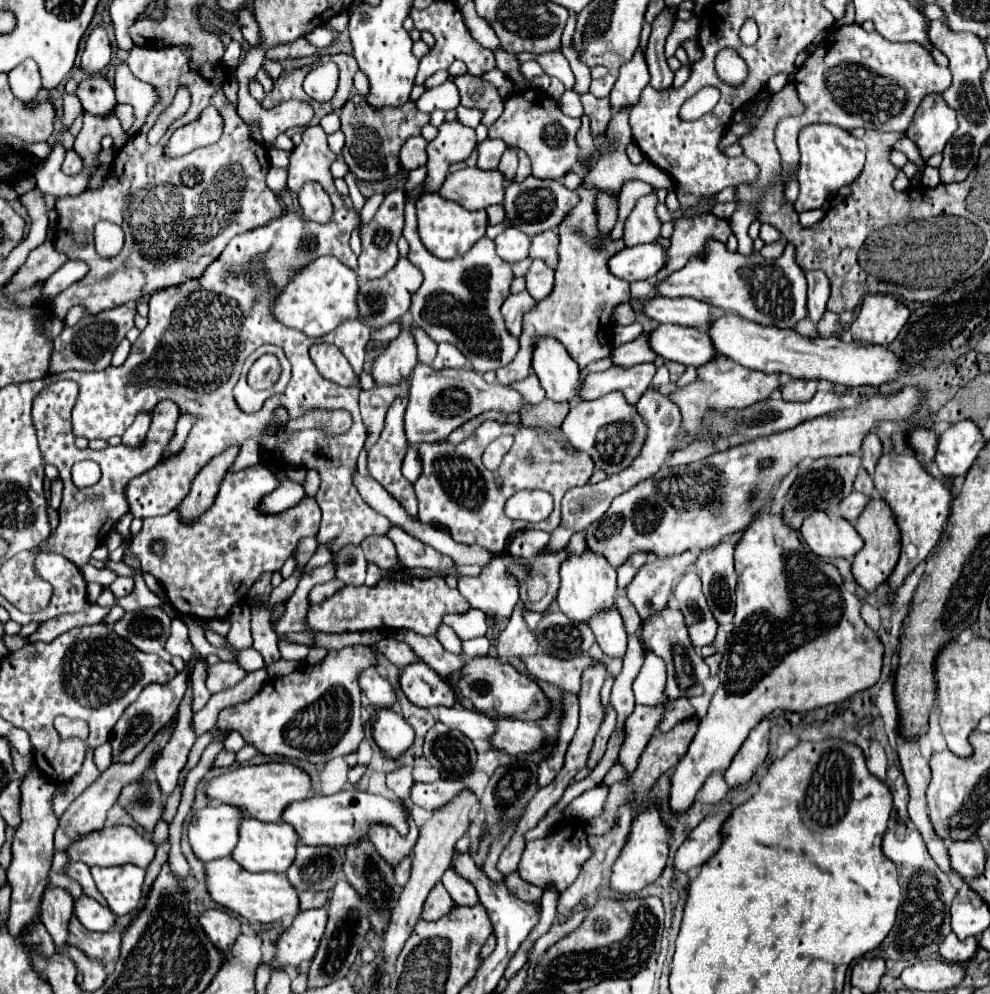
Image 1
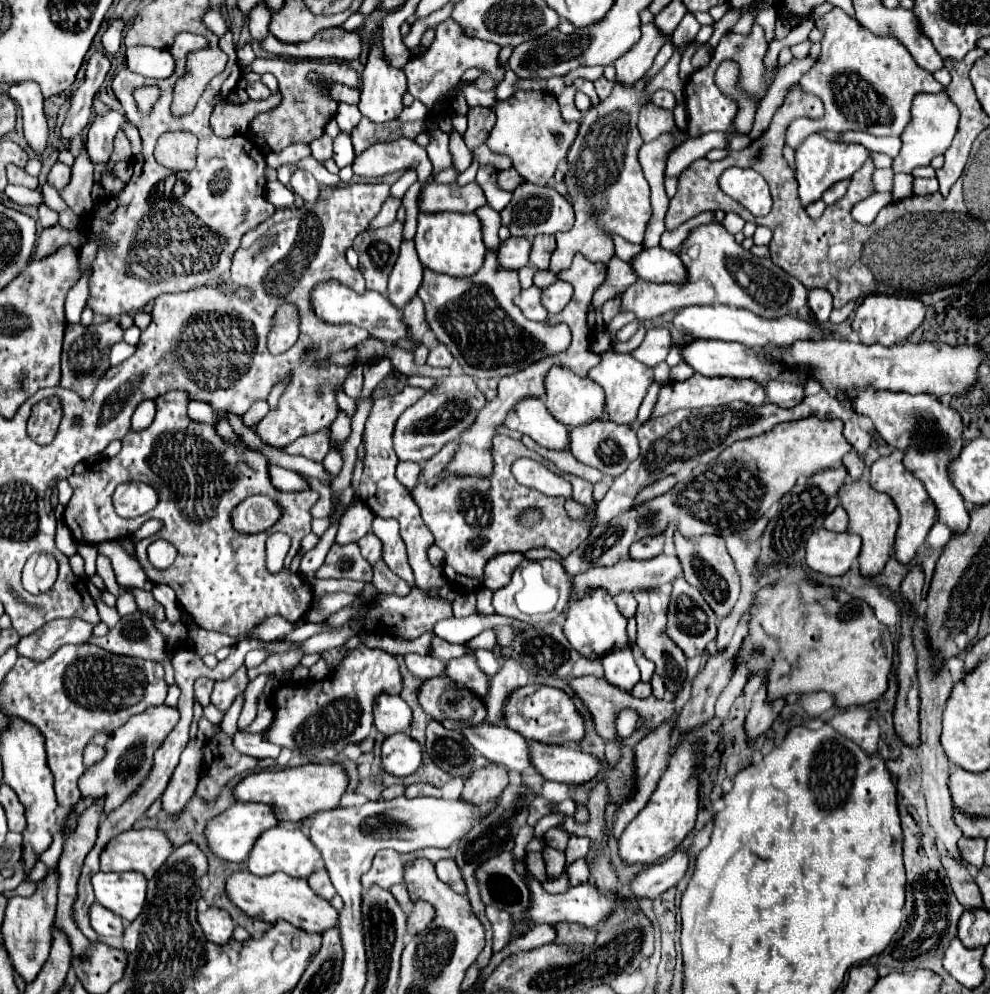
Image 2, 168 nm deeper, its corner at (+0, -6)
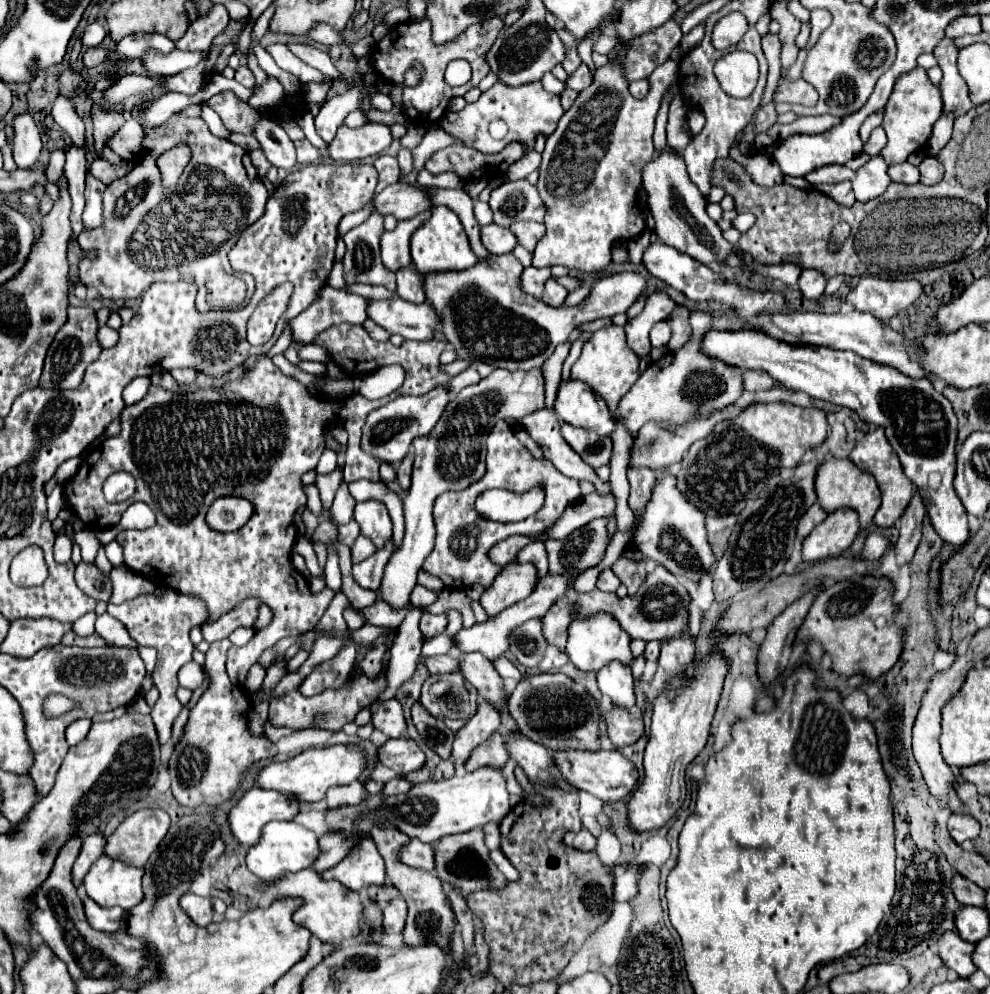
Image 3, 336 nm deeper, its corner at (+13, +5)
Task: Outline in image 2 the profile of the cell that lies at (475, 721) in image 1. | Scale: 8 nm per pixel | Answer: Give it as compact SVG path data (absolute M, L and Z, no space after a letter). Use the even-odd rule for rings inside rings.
M477 725L463 729L469 743L491 763L505 763L511 771L523 773L533 767L531 763L531 741L527 741L517 731L501 725Z

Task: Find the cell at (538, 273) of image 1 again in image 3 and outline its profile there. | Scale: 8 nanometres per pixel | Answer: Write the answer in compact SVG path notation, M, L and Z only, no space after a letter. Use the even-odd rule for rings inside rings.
M554 278L548 280L548 284L544 286L544 296L542 300L548 304L548 306L562 306L564 300L568 296L568 290L564 286L560 286Z

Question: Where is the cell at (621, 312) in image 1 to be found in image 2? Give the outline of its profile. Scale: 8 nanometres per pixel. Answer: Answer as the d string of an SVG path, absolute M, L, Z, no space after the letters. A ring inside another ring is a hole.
M611 299L611 301L607 301L607 303L603 305L603 321L605 321L605 323L609 323L609 321L621 311L619 305L621 305L619 299Z

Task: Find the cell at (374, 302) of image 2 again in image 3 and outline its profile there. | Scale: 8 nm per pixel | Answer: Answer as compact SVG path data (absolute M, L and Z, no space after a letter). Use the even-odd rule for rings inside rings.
M402 298L368 300L366 314L390 334L406 340L430 340L434 336L436 312L430 304L410 304Z

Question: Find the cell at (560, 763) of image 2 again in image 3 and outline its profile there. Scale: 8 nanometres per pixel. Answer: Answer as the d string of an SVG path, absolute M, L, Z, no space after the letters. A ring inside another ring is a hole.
M568 750L568 752L554 752L552 754L556 760L556 770L558 774L572 784L578 790L590 792L592 796L608 802L608 800L620 800L628 796L636 782L638 782L638 772L634 764L620 754L618 750L596 750L596 752L582 752L582 750Z

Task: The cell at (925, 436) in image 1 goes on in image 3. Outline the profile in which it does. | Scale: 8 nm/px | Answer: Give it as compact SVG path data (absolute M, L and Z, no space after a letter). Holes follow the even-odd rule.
M710 330L700 344L706 356L746 370L764 370L776 382L790 390L802 390L812 398L826 400L854 410L866 424L884 426L886 438L898 454L906 476L916 484L926 506L930 522L940 538L954 548L968 540L966 510L952 488L956 472L956 432L958 420L952 404L934 390L930 380L912 380L896 368L864 360L854 352L836 352L834 348L808 348L778 342L762 332L750 330Z

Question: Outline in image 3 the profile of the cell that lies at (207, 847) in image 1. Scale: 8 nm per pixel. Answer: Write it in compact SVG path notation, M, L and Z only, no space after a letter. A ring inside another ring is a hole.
M252 788L244 792L238 804L228 812L228 826L232 836L252 846L258 842L262 826L272 820L292 820L298 812L298 800L274 790Z

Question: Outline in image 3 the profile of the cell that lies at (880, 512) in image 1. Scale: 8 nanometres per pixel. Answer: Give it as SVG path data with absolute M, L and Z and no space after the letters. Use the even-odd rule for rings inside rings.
M828 456L826 462L818 468L818 476L816 476L816 496L818 496L818 502L820 506L826 510L826 512L832 512L832 510L840 510L840 508L852 508L854 512L858 512L858 518L860 518L860 526L866 528L872 524L874 520L874 512L880 508L882 504L882 496L880 496L880 490L878 490L878 484L874 480L872 474L868 472L862 472L860 468L854 466L852 460L844 458L844 460L838 460L838 458L832 458Z

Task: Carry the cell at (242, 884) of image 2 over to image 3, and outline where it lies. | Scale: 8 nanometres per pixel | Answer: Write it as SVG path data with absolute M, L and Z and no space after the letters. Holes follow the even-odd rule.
M308 868L308 870L294 872L292 876L284 876L284 880L276 880L276 884L262 882L262 886L260 886L260 890L270 890L270 888L276 888L278 898L292 896L292 898L302 900L302 906L296 908L292 920L296 920L296 924L308 928L322 942L338 946L344 940L360 934L360 918L362 918L360 896L356 892L350 892L348 888L344 888L340 882L326 882L312 868Z

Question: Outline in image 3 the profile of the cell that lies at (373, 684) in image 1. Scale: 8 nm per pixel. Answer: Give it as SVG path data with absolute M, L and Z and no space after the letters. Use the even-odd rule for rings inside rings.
M396 698L372 702L370 712L372 712L372 726L376 730L384 732L388 738L400 738L402 736L402 732L406 728L406 720L402 714L402 706Z

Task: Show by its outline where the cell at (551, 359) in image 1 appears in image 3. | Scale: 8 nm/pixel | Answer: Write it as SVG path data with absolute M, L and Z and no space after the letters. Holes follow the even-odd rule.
M582 380L560 382L554 412L560 420L580 426L586 430L596 430L600 436L610 436L614 430L614 418L602 396L592 392Z

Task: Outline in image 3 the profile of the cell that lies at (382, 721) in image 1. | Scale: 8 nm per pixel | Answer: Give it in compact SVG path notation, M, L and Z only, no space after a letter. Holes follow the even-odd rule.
M400 738L400 740L386 740L378 748L378 760L396 774L406 776L408 772L420 770L424 766L426 756L414 740Z

